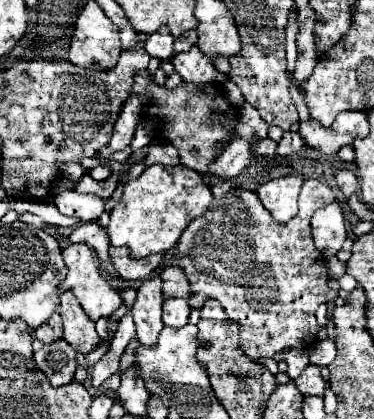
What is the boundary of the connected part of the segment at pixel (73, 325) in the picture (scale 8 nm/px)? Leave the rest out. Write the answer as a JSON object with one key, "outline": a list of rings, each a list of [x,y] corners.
{"outline":[[[64,291],[60,295],[58,313],[64,321],[64,339],[78,353],[88,353],[100,343],[100,337],[94,329],[94,321],[86,317],[84,309],[80,309],[80,303],[76,301],[72,291]]]}

